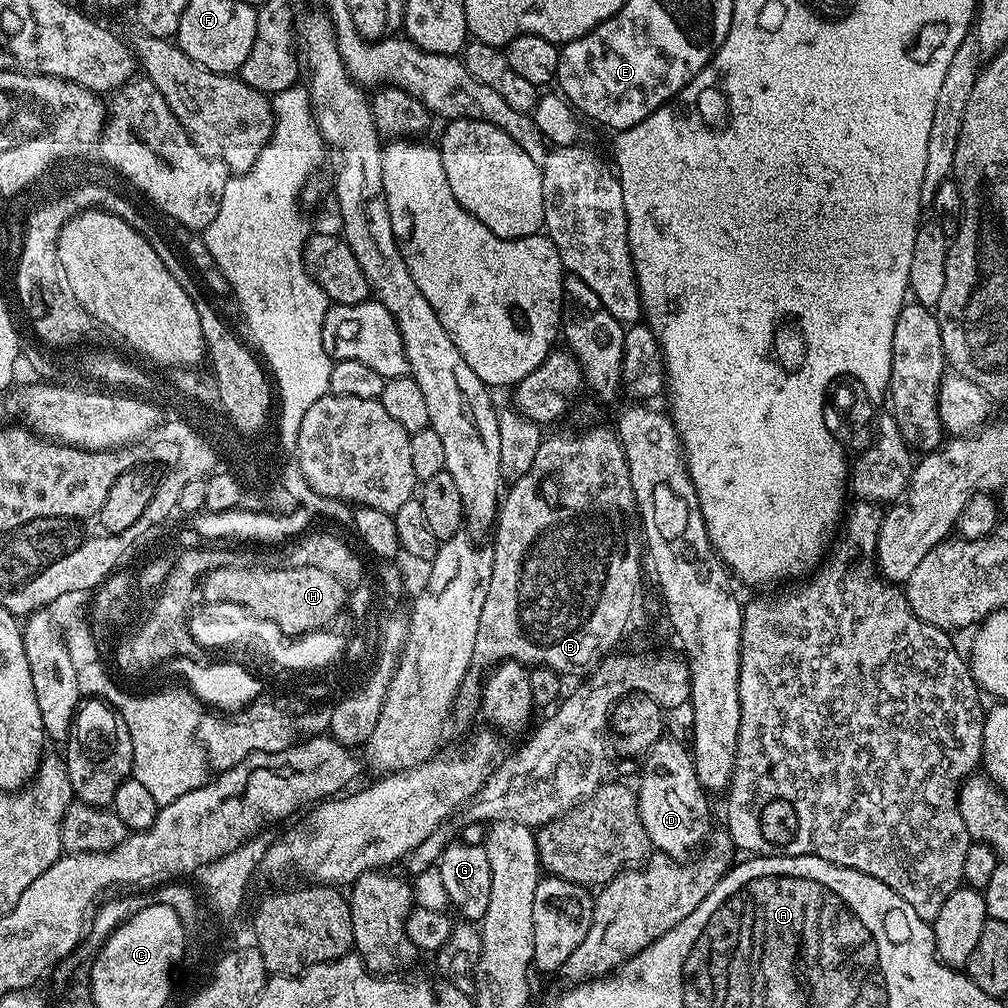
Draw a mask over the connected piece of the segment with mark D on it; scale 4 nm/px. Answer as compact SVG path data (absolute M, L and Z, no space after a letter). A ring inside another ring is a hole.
M664 736L645 753L642 763L636 793L640 820L651 845L672 859L687 859L687 855L703 842L710 826L708 794L699 782L693 757L687 747Z

